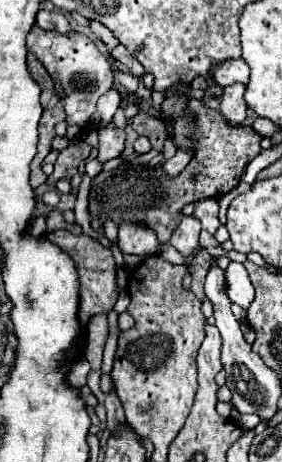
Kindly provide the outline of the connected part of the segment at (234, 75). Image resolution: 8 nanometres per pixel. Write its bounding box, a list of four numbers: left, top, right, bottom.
[213,57,249,85]

